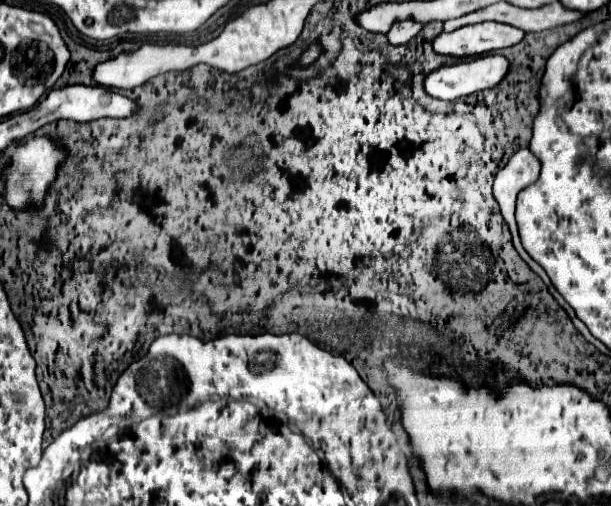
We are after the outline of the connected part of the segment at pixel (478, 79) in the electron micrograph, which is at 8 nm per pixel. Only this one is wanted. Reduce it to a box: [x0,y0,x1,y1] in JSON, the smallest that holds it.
[422,55,508,99]

